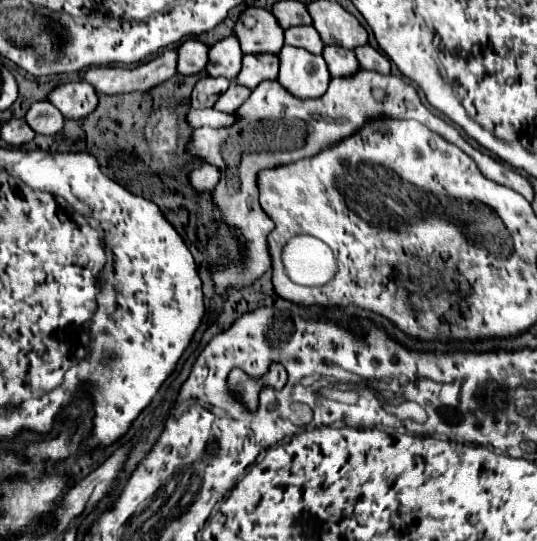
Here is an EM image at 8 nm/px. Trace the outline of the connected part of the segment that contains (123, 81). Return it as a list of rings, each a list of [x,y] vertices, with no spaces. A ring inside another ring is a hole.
[[[166,49],[162,55],[138,67],[92,67],[82,81],[90,83],[96,93],[120,95],[132,91],[148,91],[176,75],[176,49]]]

